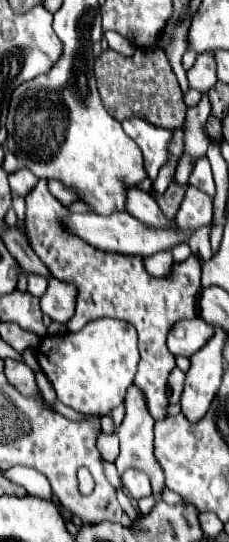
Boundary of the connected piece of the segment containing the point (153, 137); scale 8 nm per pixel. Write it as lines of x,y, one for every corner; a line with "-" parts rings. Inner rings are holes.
126,118
122,122
122,128
142,150
144,168
148,172
148,178
154,182
160,166
168,160
168,144
172,138
172,130
152,126
142,118

